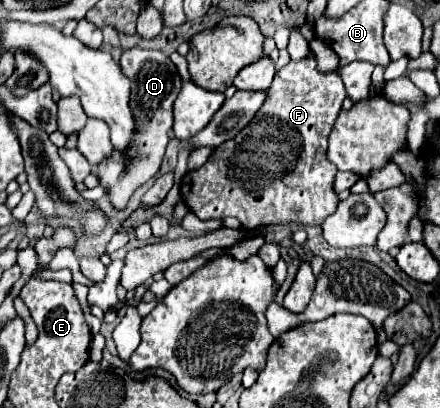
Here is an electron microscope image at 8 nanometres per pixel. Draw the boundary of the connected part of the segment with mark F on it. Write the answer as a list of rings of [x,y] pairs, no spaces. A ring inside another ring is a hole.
[[[314,56],[298,64],[290,62],[288,66],[276,72],[272,86],[268,88],[266,102],[256,112],[254,120],[246,128],[242,128],[230,142],[222,142],[218,148],[212,148],[212,156],[202,168],[186,172],[180,184],[184,204],[200,220],[218,220],[224,216],[234,216],[248,230],[294,222],[306,228],[322,226],[322,222],[336,210],[340,202],[334,190],[334,178],[338,168],[334,168],[334,164],[330,164],[330,160],[326,158],[326,148],[332,124],[342,108],[344,98],[346,92],[340,76],[336,72],[320,74],[316,70]]]

